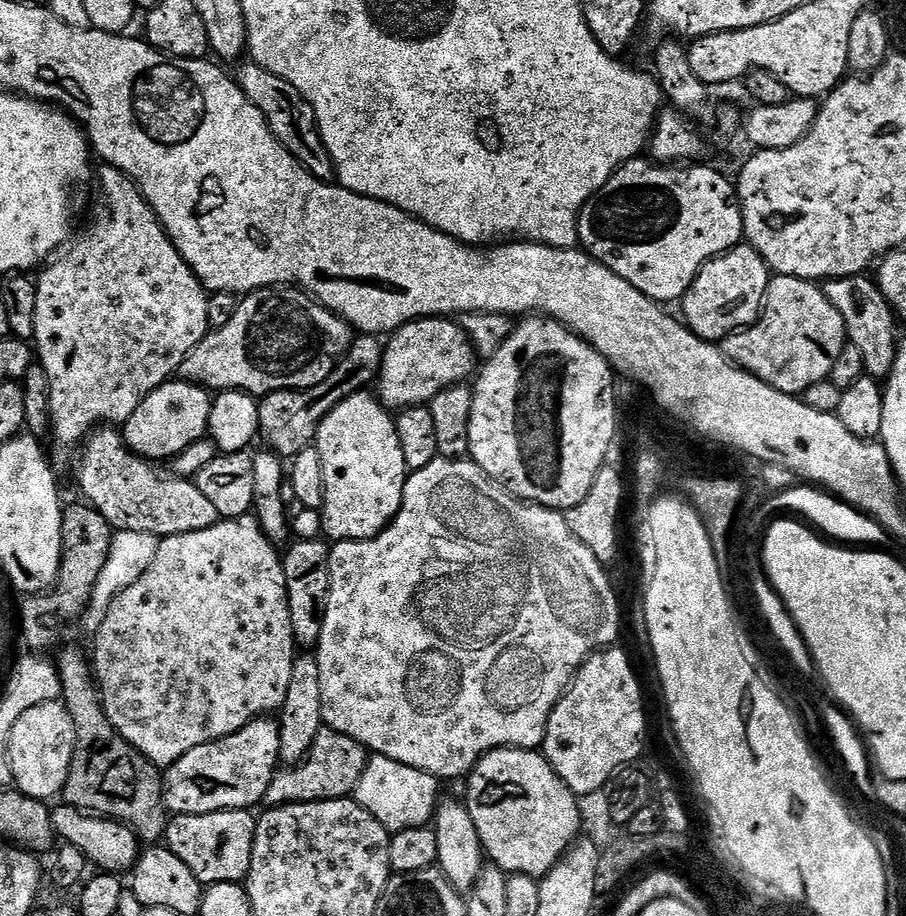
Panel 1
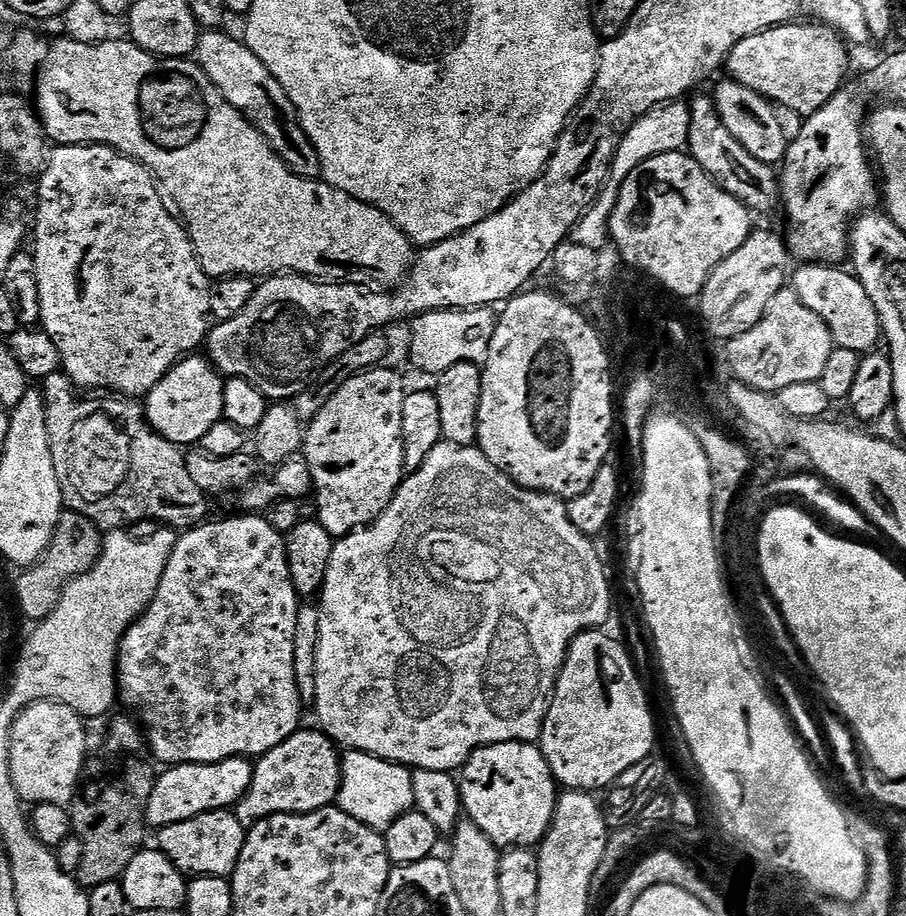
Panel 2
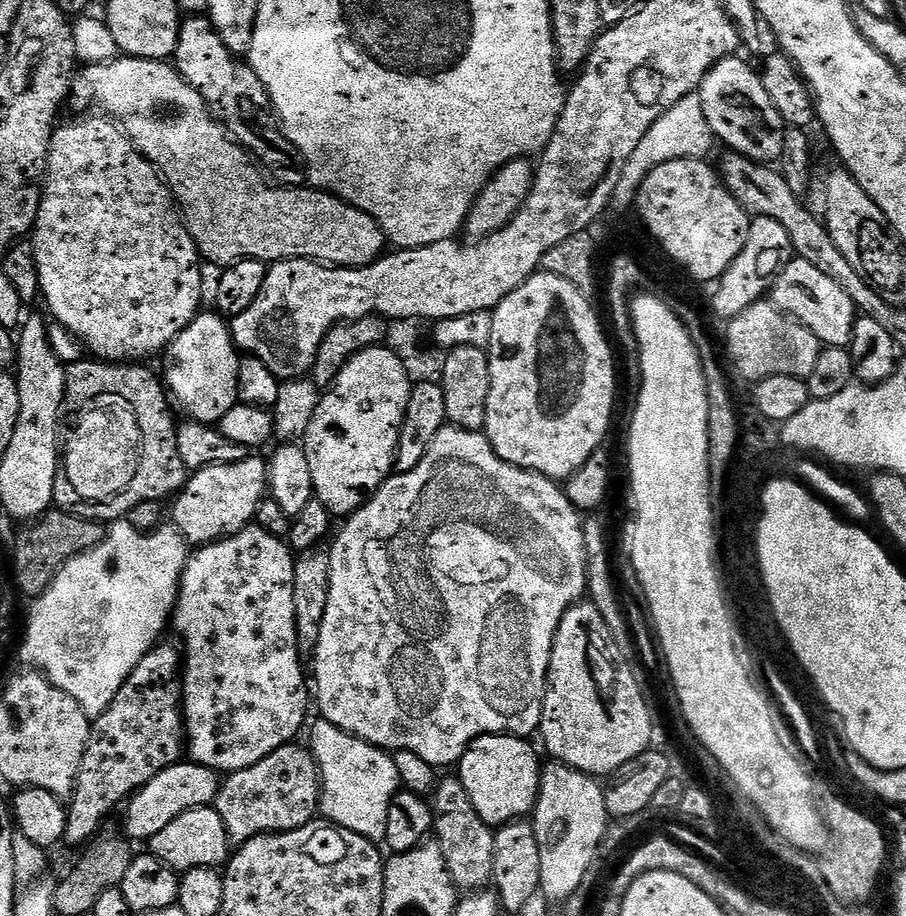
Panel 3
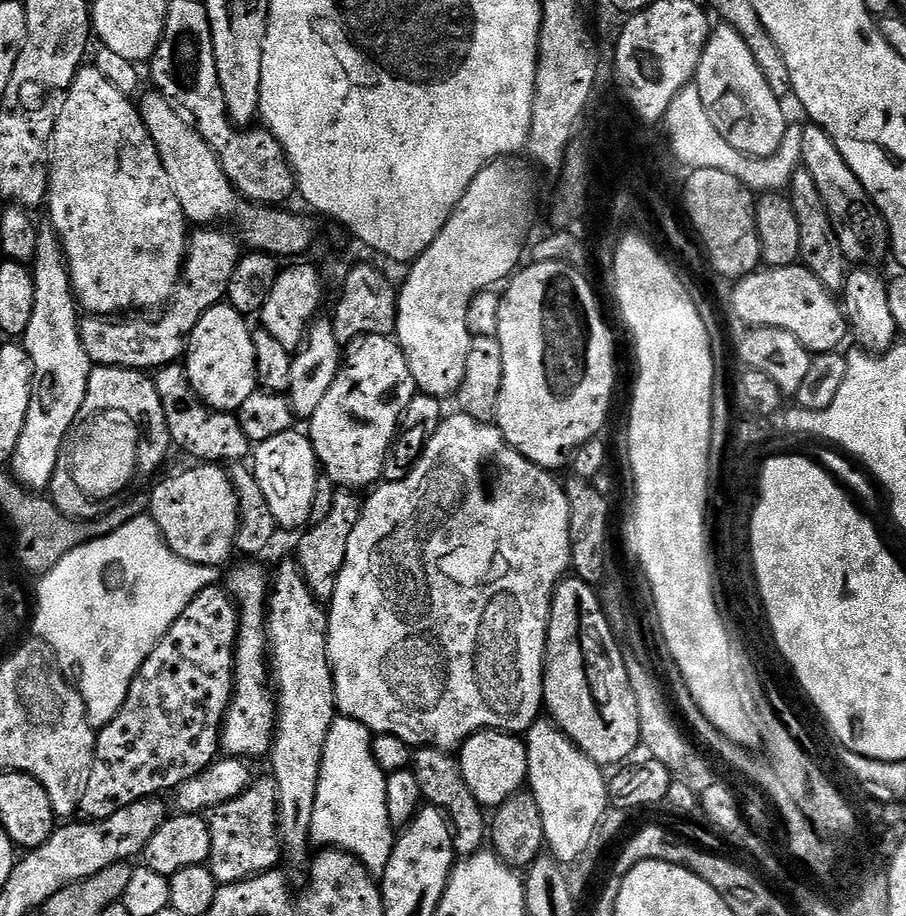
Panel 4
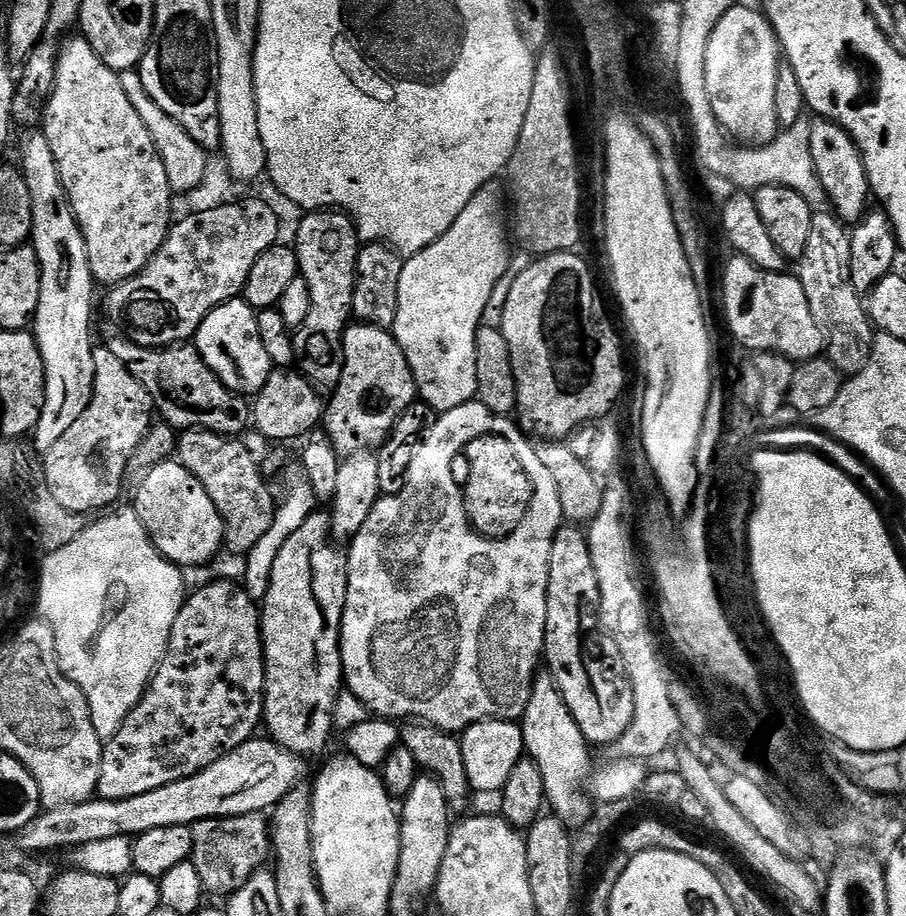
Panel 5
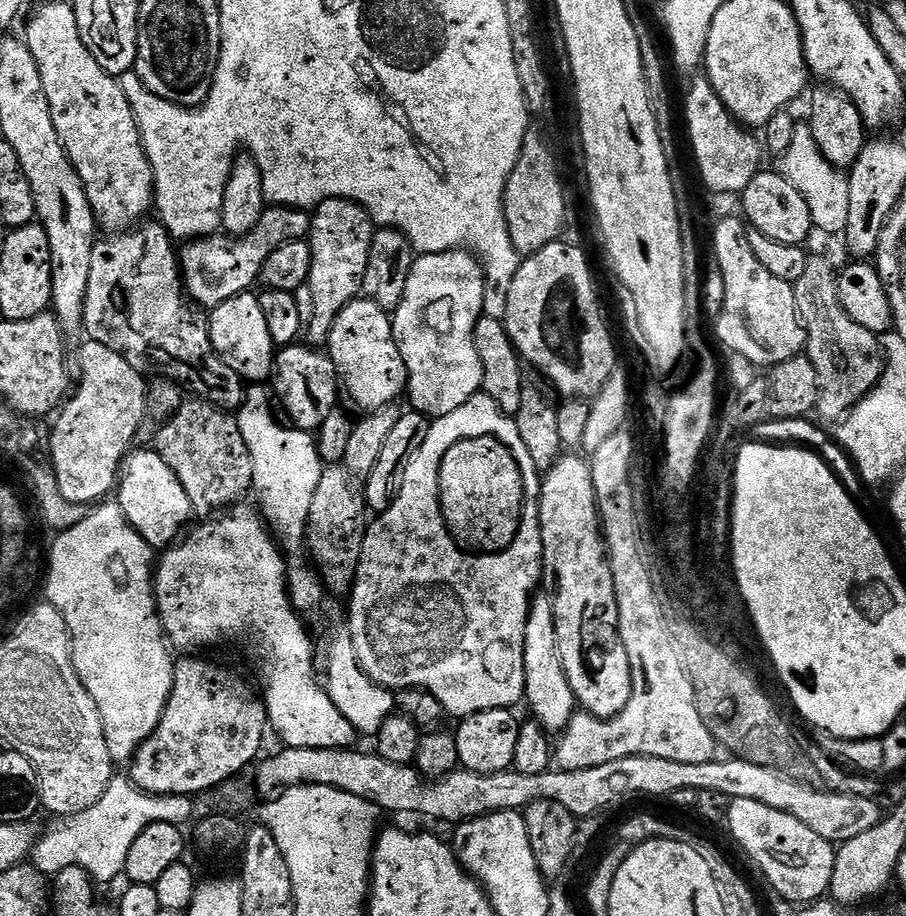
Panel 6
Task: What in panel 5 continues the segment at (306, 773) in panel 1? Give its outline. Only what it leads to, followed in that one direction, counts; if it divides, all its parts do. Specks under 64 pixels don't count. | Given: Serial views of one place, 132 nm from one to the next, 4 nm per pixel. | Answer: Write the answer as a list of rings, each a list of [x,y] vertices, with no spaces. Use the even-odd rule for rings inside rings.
[[[265,813],[238,814],[226,819],[206,819],[192,827],[192,864],[198,870],[207,895],[227,898],[237,892],[255,872],[269,863],[272,851],[270,820]]]

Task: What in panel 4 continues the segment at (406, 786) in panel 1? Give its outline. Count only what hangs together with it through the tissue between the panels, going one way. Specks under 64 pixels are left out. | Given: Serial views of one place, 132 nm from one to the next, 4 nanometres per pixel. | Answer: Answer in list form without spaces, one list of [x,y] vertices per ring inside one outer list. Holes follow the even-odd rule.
[[[337,715],[330,726],[318,778],[318,798],[314,798],[312,844],[341,848],[358,857],[369,872],[380,874],[386,862],[390,862],[397,833],[390,822],[390,814],[386,814],[388,778],[372,753],[373,735],[362,722],[349,716]]]

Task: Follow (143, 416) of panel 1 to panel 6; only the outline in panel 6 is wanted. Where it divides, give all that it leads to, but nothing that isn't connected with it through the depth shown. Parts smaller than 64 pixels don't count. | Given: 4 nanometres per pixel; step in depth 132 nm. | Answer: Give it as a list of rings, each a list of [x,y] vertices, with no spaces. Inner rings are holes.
[[[251,291],[243,292],[211,309],[208,329],[210,342],[218,358],[222,358],[222,362],[226,362],[226,366],[230,366],[230,370],[234,370],[234,374],[238,374],[241,380],[264,382],[267,376],[269,379],[273,375],[278,349],[270,338],[262,306],[258,306],[258,295]]]

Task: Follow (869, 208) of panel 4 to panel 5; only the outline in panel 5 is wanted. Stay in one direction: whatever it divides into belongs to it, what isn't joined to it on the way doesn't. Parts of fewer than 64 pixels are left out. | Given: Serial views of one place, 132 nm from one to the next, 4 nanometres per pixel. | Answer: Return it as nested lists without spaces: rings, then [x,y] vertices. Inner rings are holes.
[[[816,118],[812,120],[810,130],[810,158],[814,158],[814,170],[822,182],[822,190],[831,211],[839,216],[845,225],[855,225],[864,213],[869,211],[870,189],[868,172],[860,157],[856,143],[842,126],[832,120]]]

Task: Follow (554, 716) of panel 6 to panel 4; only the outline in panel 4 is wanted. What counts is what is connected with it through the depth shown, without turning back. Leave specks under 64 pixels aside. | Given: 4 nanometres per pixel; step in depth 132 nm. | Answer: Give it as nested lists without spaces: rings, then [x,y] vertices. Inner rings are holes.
[[[551,719],[537,720],[523,741],[528,763],[526,784],[538,802],[538,810],[542,810],[547,851],[561,864],[575,865],[588,847],[602,814],[610,807],[605,769],[594,763]]]

